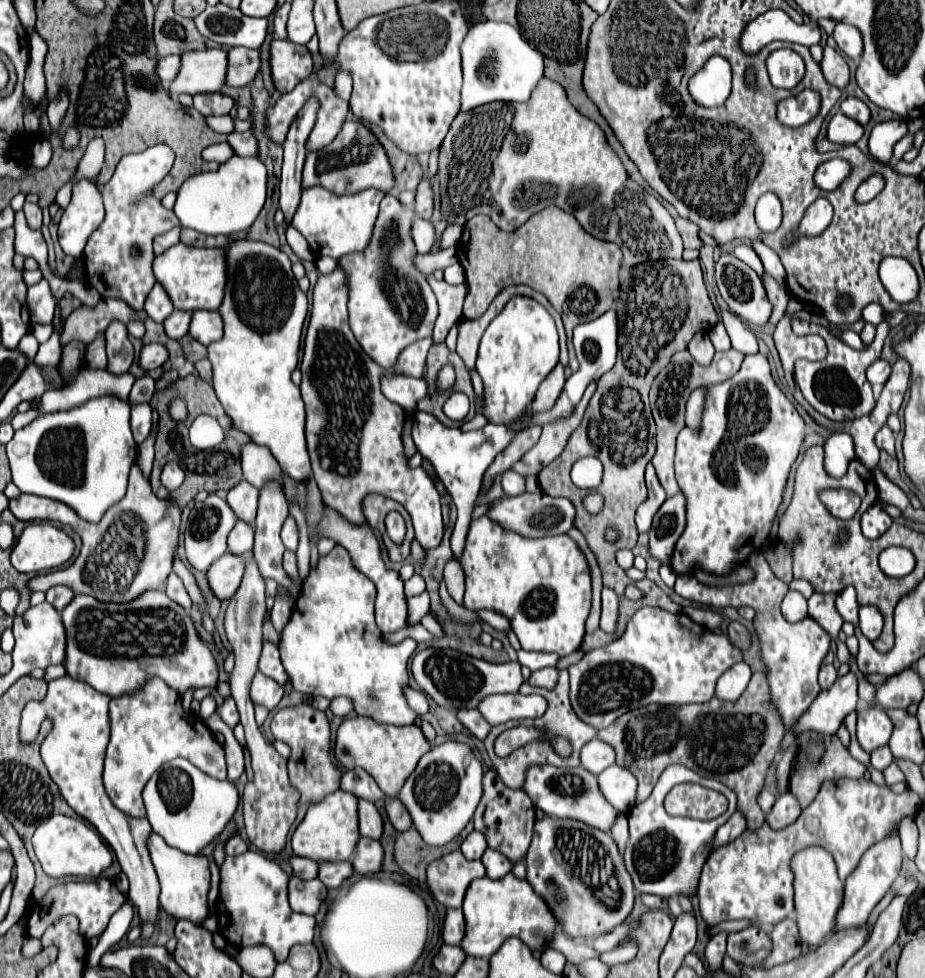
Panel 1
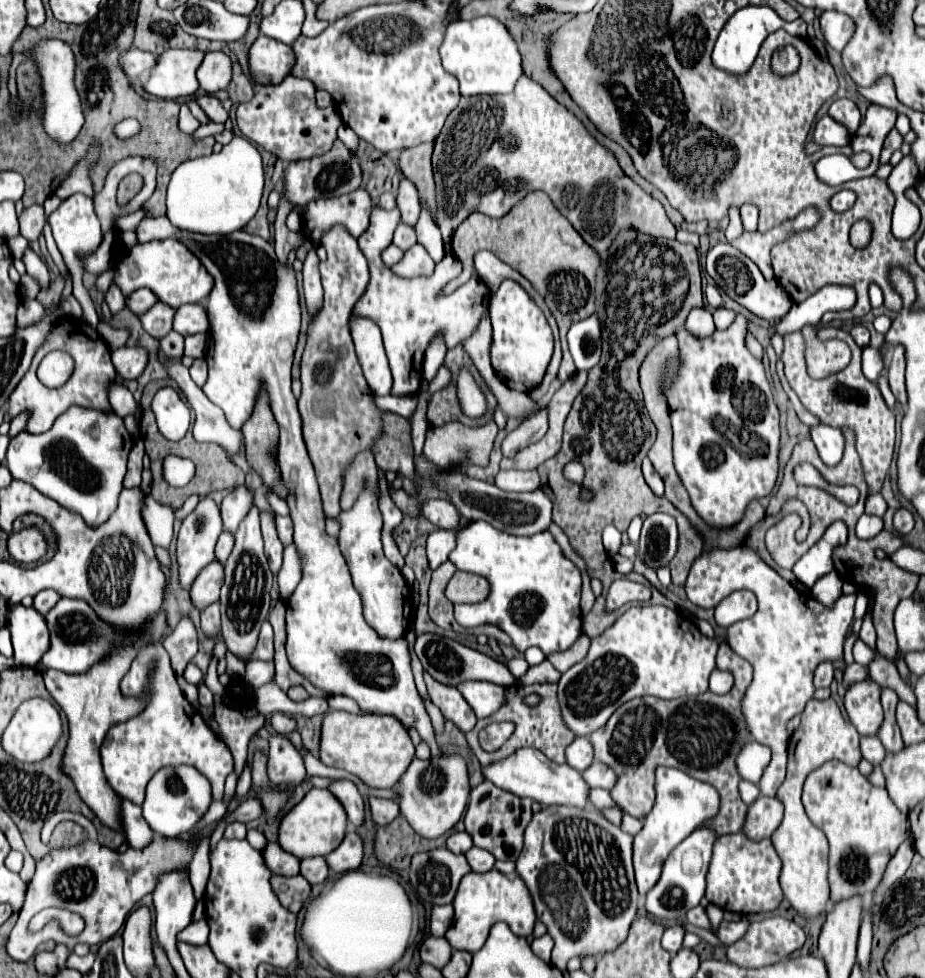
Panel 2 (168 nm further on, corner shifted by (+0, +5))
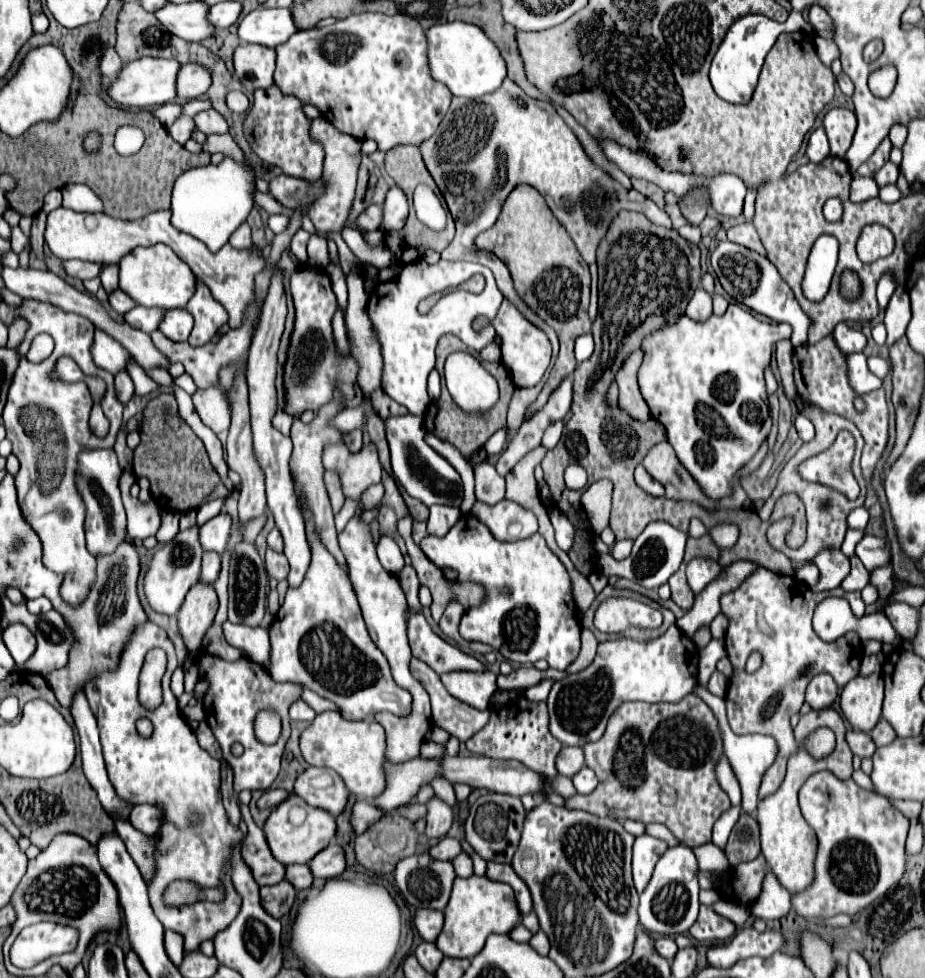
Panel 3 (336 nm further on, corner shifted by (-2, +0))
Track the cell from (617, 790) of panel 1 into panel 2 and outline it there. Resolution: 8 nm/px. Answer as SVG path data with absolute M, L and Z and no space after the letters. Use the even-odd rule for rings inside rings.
M592 762L582 772L582 778L586 780L586 784L590 788L604 788L604 790L610 790L610 786L614 786L614 782L616 782L612 770L608 766L602 766L602 762Z

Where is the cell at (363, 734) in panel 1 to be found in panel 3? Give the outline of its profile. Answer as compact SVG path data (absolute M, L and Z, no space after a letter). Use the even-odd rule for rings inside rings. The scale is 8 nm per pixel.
M338 711L320 713L310 727L300 737L300 749L304 759L314 767L334 769L346 783L348 791L360 799L376 799L384 789L384 763L386 757L386 735L380 723L370 721L350 721Z

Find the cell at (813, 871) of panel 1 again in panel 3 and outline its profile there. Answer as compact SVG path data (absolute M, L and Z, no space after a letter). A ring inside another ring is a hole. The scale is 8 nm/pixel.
M826 707L824 711L810 711L806 715L800 715L800 721L796 727L793 728L796 740L803 745L806 737L808 737L815 729L820 727L828 727L834 731L836 735L836 749L821 760L815 760L807 751L800 747L798 751L793 754L787 763L786 779L780 785L780 789L762 799L758 803L758 811L756 811L756 819L760 823L760 841L762 841L762 855L766 857L772 873L778 877L780 885L786 887L790 891L790 895L796 895L796 891L804 891L804 887L812 885L814 879L814 861L816 861L816 845L818 839L812 831L812 827L804 821L800 807L798 807L798 791L802 787L802 783L816 771L828 769L832 771L836 777L840 779L850 779L852 777L852 751L846 743L846 727L842 717L838 715L836 709Z

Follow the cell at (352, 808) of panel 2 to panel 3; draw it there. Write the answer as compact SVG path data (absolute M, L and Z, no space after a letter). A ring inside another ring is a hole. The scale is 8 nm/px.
M308 767L294 785L296 795L308 801L312 807L330 811L334 817L344 813L350 793L344 787L340 775L328 767Z

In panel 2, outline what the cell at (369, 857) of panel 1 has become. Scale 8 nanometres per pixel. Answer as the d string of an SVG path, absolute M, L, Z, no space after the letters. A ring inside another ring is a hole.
M346 832L340 846L334 848L324 858L326 858L330 872L334 872L334 874L356 870L362 862L362 840L360 840L360 836L356 832Z

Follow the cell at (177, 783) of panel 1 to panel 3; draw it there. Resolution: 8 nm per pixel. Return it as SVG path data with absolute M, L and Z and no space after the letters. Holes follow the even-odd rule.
M134 805L130 811L130 823L146 835L160 833L162 817L164 817L164 811L160 805Z

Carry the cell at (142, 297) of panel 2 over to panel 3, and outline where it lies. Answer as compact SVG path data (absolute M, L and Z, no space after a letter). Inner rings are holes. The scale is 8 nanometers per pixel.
M116 289L116 291L110 295L110 305L112 305L112 309L114 309L116 313L124 315L124 313L128 313L128 311L136 305L136 301L134 301L132 297L128 297L124 291Z

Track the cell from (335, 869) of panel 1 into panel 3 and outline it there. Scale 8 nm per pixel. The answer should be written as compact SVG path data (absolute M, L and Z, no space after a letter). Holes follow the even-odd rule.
M308 863L304 865L286 865L286 881L290 881L296 889L310 889L314 875L308 867Z

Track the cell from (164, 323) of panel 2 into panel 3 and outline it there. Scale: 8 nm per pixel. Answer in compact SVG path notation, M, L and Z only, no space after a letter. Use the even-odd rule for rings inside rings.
M134 307L132 311L128 311L124 315L126 323L132 327L132 329L140 329L144 333L152 333L160 327L160 319L164 319L164 311L162 309L146 309L146 307Z

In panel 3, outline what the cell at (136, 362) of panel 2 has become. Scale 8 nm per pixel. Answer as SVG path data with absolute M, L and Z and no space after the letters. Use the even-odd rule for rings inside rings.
M120 371L116 375L116 395L122 403L128 403L128 399L134 395L134 383L132 383L132 377L128 375L128 371Z

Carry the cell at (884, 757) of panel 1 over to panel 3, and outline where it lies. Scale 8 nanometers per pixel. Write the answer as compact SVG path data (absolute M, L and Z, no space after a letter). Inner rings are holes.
M848 731L846 733L846 741L852 749L854 755L858 757L872 757L876 753L876 743L872 741L872 737L868 733L860 733L860 731Z

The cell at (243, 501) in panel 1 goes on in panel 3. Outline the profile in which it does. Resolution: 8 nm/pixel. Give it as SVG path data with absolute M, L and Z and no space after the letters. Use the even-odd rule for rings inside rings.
M220 513L214 519L210 519L208 523L204 523L200 527L200 543L204 547L204 551L216 551L216 553L224 553L228 539L230 539L230 531L232 531L232 517L228 513Z

